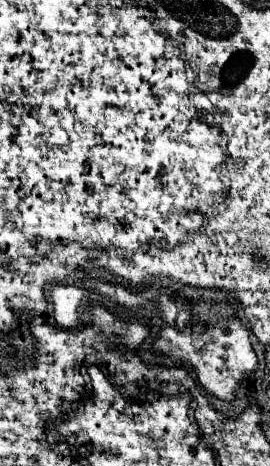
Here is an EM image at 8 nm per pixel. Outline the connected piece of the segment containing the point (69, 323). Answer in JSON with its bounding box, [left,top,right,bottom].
[52,285,84,329]

